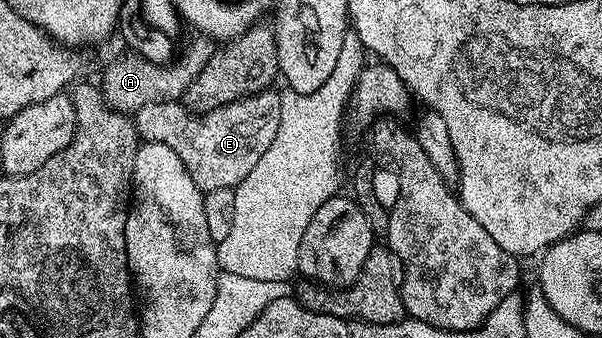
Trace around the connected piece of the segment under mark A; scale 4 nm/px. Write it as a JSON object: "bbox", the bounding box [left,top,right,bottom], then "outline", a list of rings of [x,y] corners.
{"bbox":[99,36,218,116],"outline":[[[193,36],[185,46],[185,51],[178,53],[171,62],[151,64],[143,56],[124,52],[109,62],[109,67],[101,74],[99,85],[105,102],[113,110],[130,116],[136,115],[147,104],[156,102],[175,102],[184,99],[187,88],[195,81],[195,76],[207,68],[207,60],[216,52],[218,43],[208,36]]]}

